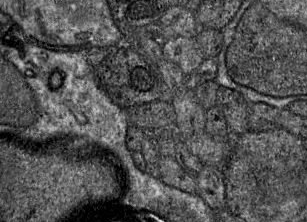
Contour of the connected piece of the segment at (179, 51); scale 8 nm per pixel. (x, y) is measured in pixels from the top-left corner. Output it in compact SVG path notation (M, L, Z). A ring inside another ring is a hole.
M174 37L161 42L163 58L176 64L182 72L195 72L204 58L201 56L195 38Z

